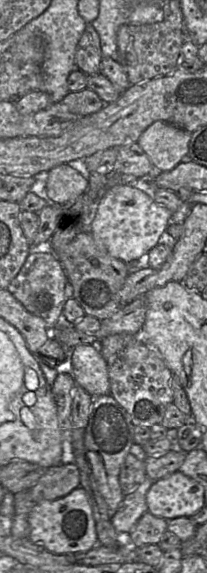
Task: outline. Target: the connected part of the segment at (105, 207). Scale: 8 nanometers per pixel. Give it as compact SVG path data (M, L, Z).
M118 184L108 188L100 198L89 232L110 256L127 264L135 264L159 244L159 238L166 231L171 216L172 212L156 203L147 189Z

